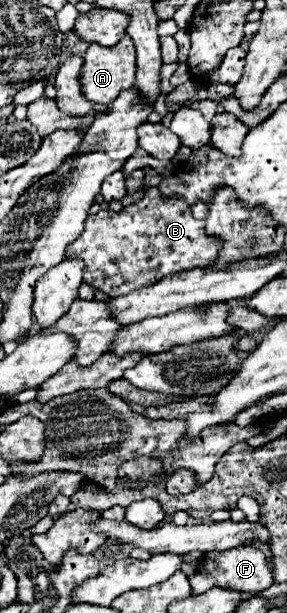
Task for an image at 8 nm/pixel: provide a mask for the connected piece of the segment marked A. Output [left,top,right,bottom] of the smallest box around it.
[79,35,135,105]

